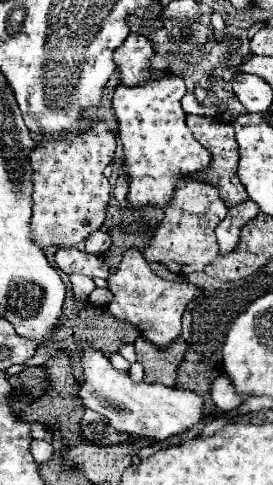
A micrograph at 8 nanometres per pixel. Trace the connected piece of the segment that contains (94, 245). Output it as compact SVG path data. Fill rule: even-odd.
M94 231L94 233L86 239L86 253L102 255L104 251L108 251L110 245L112 245L112 239L110 239L108 233L104 233L104 231Z

